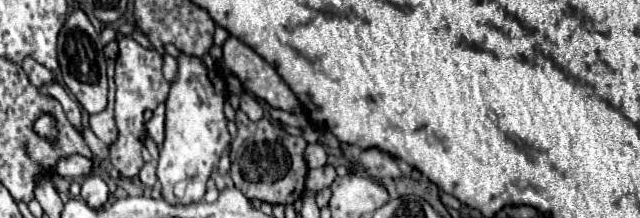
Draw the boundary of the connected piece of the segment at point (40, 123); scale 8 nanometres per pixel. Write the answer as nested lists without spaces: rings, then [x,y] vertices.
[[[43,113],[43,115],[35,121],[33,127],[35,127],[35,133],[37,133],[39,137],[43,137],[45,141],[49,141],[49,143],[55,143],[55,141],[57,141],[59,131],[57,131],[55,117],[53,117],[51,113]]]

